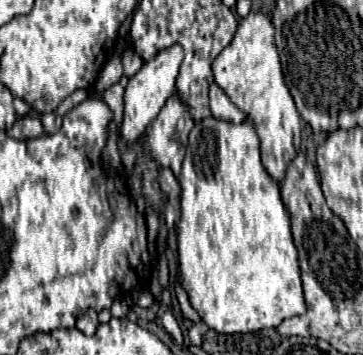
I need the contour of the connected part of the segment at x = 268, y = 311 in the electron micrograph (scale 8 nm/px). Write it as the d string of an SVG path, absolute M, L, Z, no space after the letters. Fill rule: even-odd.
M215 117L203 119L195 123L189 135L189 145L187 145L187 155L183 161L181 169L181 221L179 221L179 231L177 231L177 253L179 253L179 271L181 271L181 285L189 295L189 301L193 309L199 313L199 317L207 323L209 329L215 329L217 333L251 333L251 331L261 331L261 329L273 329L277 327L283 319L295 317L305 313L305 299L303 299L303 287L301 287L301 273L299 273L299 259L297 259L297 249L293 243L291 235L291 217L289 211L281 199L279 183L265 171L261 165L261 155L259 155L259 137L255 133L255 127L249 121L243 123L229 123L221 121Z

